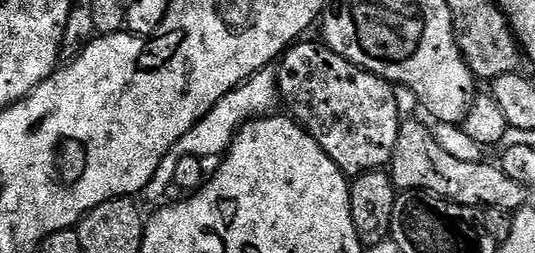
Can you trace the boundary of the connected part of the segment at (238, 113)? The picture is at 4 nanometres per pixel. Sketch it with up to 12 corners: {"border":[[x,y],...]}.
{"border":[[259,70],[234,88],[162,157],[141,204],[174,185],[182,157],[223,156],[250,119],[279,104],[276,72]]}

